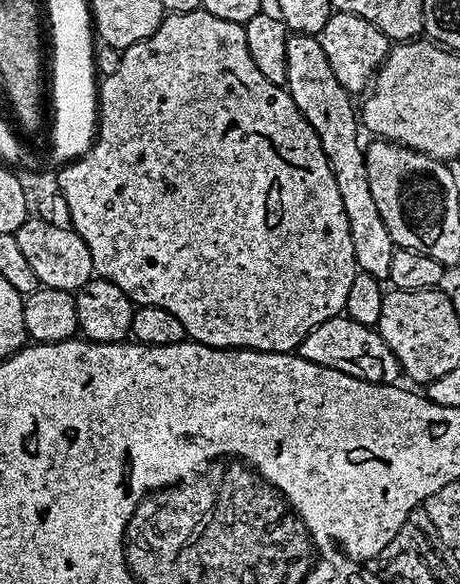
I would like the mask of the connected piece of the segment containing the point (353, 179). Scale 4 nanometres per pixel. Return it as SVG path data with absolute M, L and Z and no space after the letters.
M288 34L285 45L287 58L287 82L285 90L293 97L297 109L309 121L321 141L321 149L329 161L333 181L337 181L337 193L341 193L341 205L345 205L345 217L349 221L349 237L353 237L355 265L359 271L369 273L380 281L387 279L389 265L393 265L396 245L381 221L381 213L369 189L369 176L364 155L364 140L359 140L361 119L357 107L351 104L352 92L346 91L333 74L333 68L314 35Z

